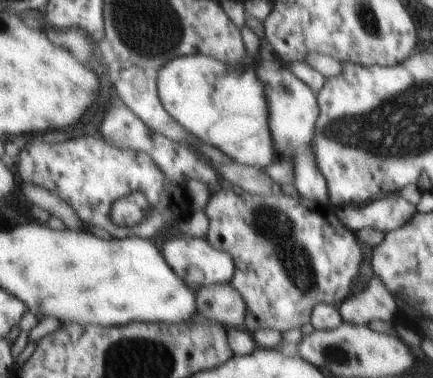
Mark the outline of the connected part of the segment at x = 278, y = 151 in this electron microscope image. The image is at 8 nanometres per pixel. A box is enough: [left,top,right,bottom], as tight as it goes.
[257,60,328,205]

